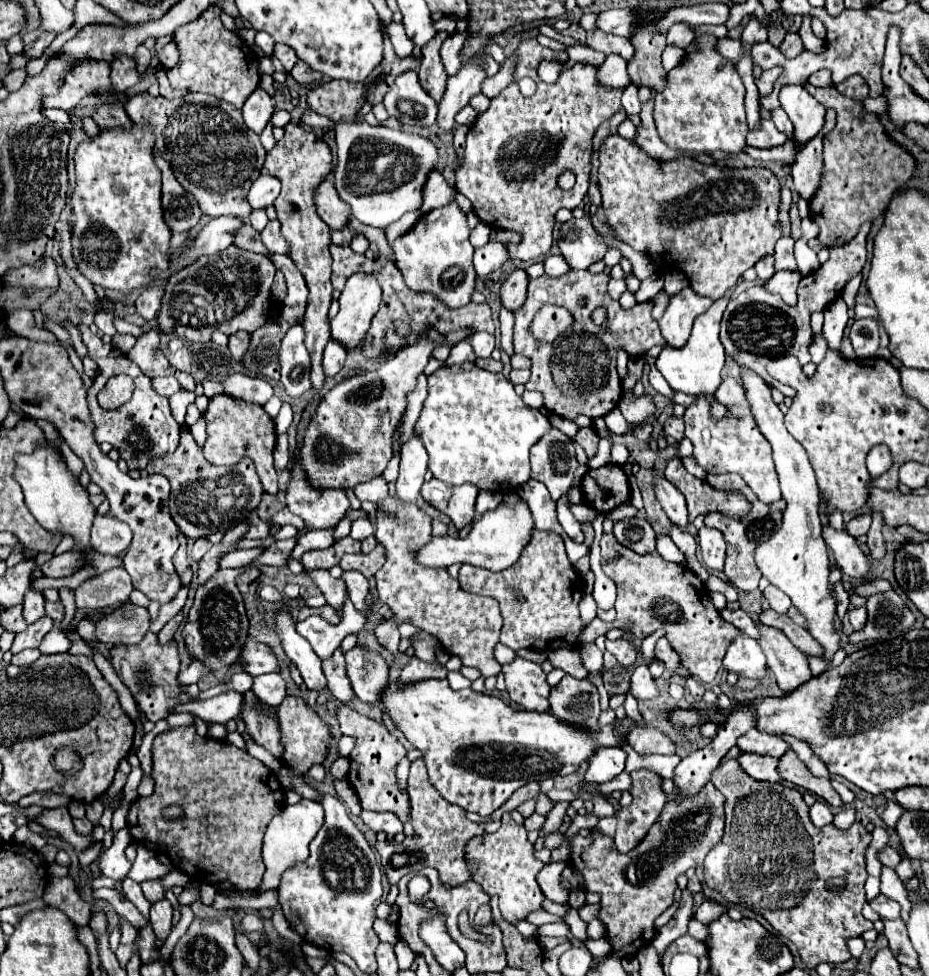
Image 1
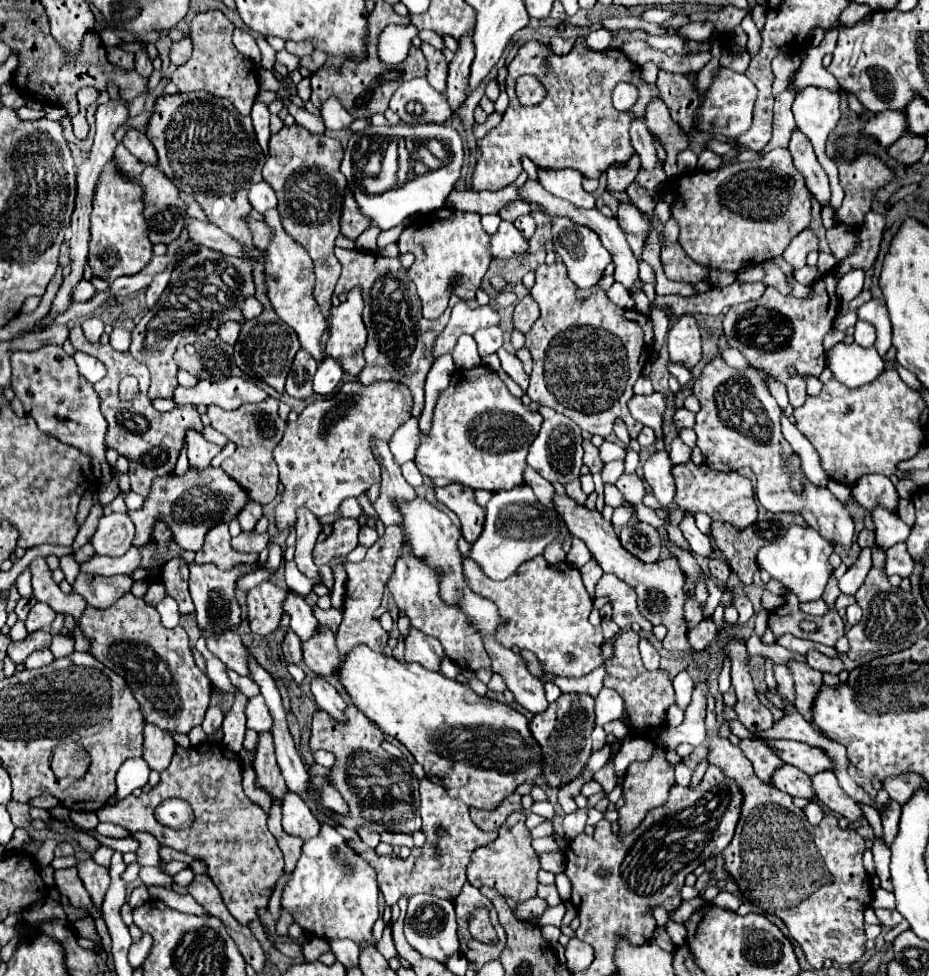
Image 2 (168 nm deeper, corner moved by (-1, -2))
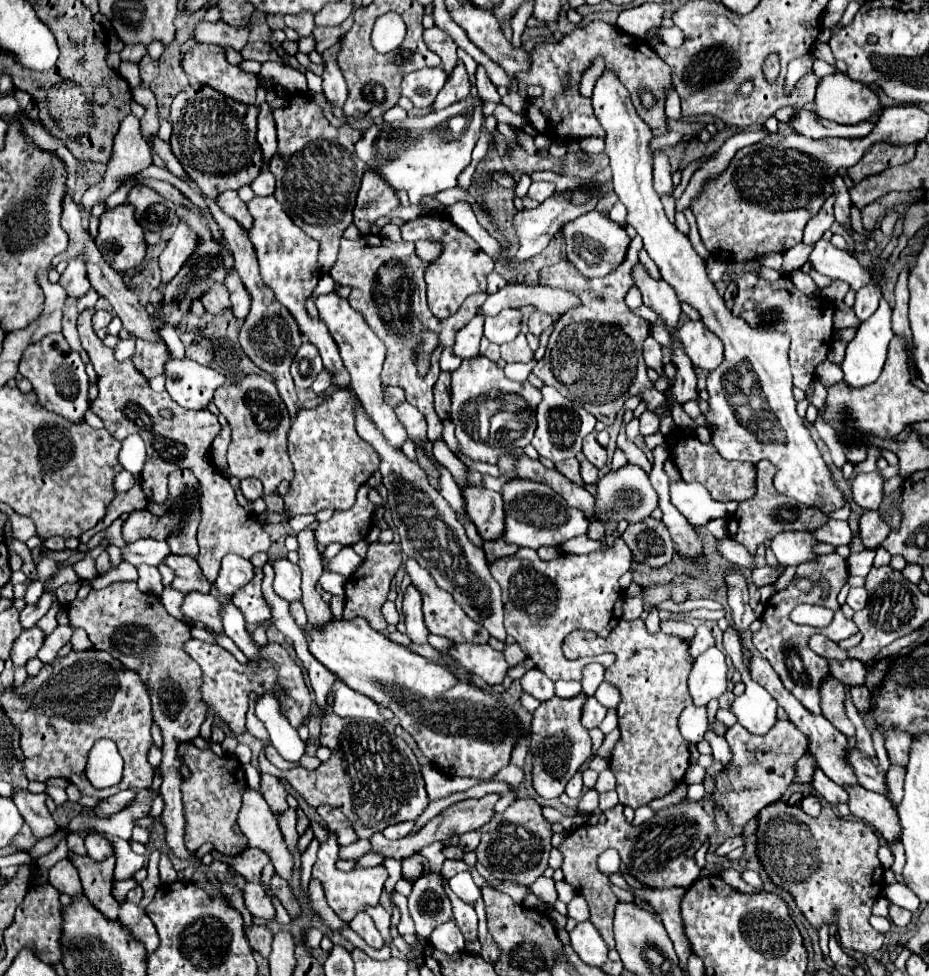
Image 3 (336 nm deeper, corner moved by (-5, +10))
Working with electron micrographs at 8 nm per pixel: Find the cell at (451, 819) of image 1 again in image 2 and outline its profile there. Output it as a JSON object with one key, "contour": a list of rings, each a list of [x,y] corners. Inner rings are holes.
{"contour":[[[429,778],[419,780],[419,790],[421,790],[421,818],[423,818],[423,834],[427,842],[421,848],[413,848],[411,856],[403,860],[399,854],[389,854],[389,856],[379,856],[373,848],[369,848],[355,830],[349,830],[345,826],[337,826],[339,834],[349,842],[349,846],[361,854],[375,870],[377,870],[377,882],[379,890],[383,888],[383,898],[385,904],[393,906],[399,896],[413,896],[413,894],[433,894],[445,900],[453,900],[459,892],[461,886],[467,882],[465,878],[465,868],[469,864],[469,856],[477,846],[489,844],[497,838],[497,830],[485,832],[479,830],[471,818],[469,818],[469,808],[467,804],[459,804],[457,800],[451,800],[443,786],[433,784]]]}

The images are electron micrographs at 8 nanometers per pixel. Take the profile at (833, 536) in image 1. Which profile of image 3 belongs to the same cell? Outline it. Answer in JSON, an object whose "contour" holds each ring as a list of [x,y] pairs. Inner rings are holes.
{"contour":[[[605,70],[593,88],[593,110],[597,120],[601,122],[603,130],[605,130],[605,154],[611,160],[611,170],[613,170],[613,190],[617,192],[619,200],[627,206],[627,224],[635,226],[637,234],[643,238],[645,250],[647,254],[653,258],[653,262],[657,264],[663,280],[675,288],[677,296],[681,302],[687,302],[689,306],[693,306],[701,320],[703,326],[707,330],[711,330],[715,336],[719,336],[725,344],[725,360],[719,368],[715,368],[715,372],[709,372],[707,378],[707,392],[709,392],[709,408],[711,412],[705,414],[705,418],[715,426],[715,430],[711,432],[711,444],[715,444],[715,448],[719,450],[719,454],[727,460],[736,460],[757,464],[761,460],[771,460],[779,470],[775,476],[775,488],[779,494],[791,496],[807,506],[817,506],[823,512],[831,512],[837,508],[843,508],[847,502],[843,498],[843,494],[837,490],[837,486],[831,480],[831,472],[825,464],[825,460],[821,458],[811,432],[803,426],[803,420],[799,418],[795,406],[795,398],[793,398],[793,376],[791,376],[791,366],[789,366],[789,346],[791,346],[791,338],[787,332],[779,332],[779,330],[755,330],[751,328],[745,320],[733,316],[733,312],[725,306],[725,300],[721,298],[721,294],[717,292],[715,284],[709,280],[707,272],[705,272],[705,260],[695,252],[695,248],[691,246],[689,236],[681,234],[675,224],[671,224],[665,216],[661,198],[657,196],[657,192],[653,190],[653,150],[651,150],[651,140],[653,140],[653,132],[651,128],[641,120],[641,116],[637,114],[631,96],[627,92],[627,88],[621,84],[621,80],[617,78],[617,74],[613,70]]]}

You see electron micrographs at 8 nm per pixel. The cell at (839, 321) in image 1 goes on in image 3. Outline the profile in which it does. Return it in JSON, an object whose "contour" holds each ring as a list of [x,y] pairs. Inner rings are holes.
{"contour":[[[883,298],[879,310],[871,316],[871,320],[865,320],[859,326],[853,342],[847,344],[847,354],[845,354],[845,360],[841,364],[841,370],[845,372],[845,384],[847,386],[861,388],[861,386],[873,384],[881,376],[883,364],[887,360],[887,348],[889,348],[891,338],[893,338],[893,330],[891,330],[891,308],[889,308],[887,300]]]}

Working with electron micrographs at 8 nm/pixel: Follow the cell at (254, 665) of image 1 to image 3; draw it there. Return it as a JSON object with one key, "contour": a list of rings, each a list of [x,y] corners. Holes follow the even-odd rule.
{"contour":[[[187,592],[183,596],[181,612],[191,618],[193,622],[201,622],[215,632],[223,632],[221,616],[219,616],[219,600],[213,594],[203,594],[203,592]]]}

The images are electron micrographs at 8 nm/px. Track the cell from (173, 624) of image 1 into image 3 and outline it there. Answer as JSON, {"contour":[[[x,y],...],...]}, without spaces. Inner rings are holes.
{"contour":[[[171,554],[165,564],[175,572],[175,580],[173,580],[173,588],[177,588],[179,592],[209,592],[211,584],[207,584],[205,576],[199,572],[199,566],[193,558],[189,556],[175,556]]]}

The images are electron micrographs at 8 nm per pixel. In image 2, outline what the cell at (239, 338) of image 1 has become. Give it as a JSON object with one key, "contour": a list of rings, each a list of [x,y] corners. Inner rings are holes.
{"contour":[[[225,322],[225,324],[221,324],[221,328],[217,328],[221,340],[231,346],[235,346],[235,342],[239,338],[239,330],[241,330],[241,326],[237,322]]]}

